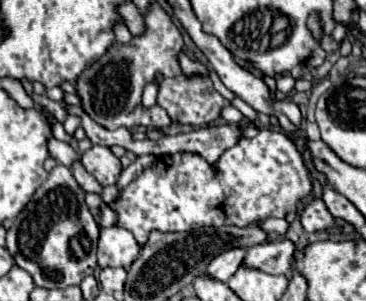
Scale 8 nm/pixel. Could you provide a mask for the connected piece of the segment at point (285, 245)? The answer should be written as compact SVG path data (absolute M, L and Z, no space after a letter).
M282 236L278 240L270 240L248 248L248 256L244 258L244 264L268 274L288 276L294 270L294 252L296 252L296 244L290 238Z

